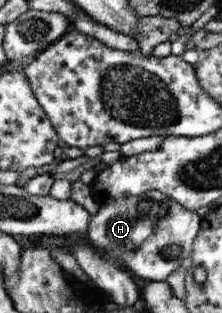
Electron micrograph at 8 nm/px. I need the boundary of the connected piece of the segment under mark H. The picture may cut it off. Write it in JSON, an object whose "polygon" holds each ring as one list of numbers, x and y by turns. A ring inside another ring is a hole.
{"polygon":[[149,191,100,205,89,221,88,244,138,277,150,282,165,281,193,253,192,241,200,233,201,221,196,211,182,207,161,191]]}

